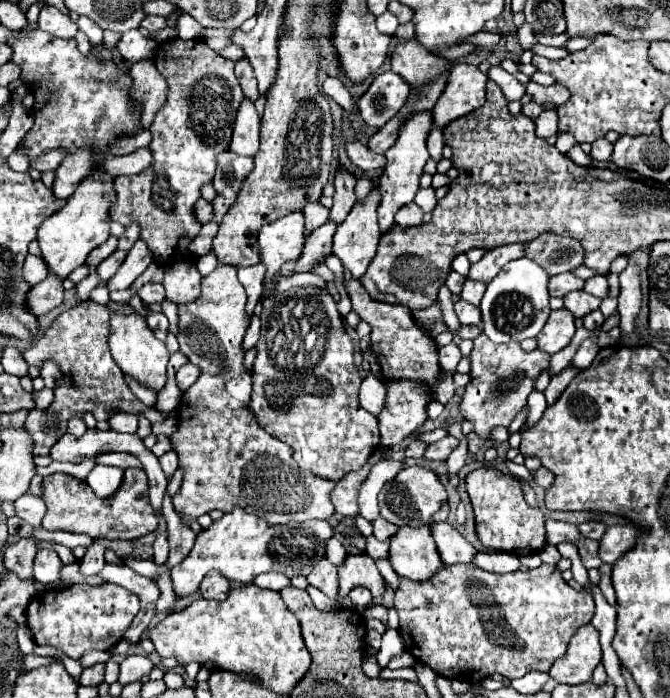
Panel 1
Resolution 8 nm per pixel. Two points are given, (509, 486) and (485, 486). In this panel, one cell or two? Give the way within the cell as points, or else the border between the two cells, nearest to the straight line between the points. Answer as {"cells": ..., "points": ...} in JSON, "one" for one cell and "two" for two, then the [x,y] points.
{"cells":"one","points":[[497,484]]}

